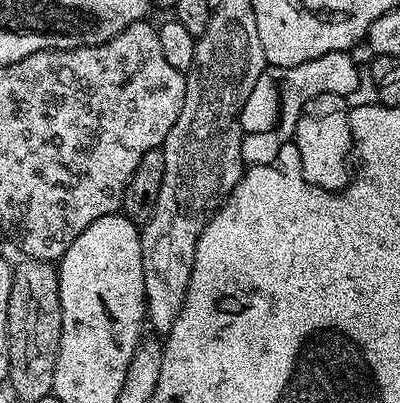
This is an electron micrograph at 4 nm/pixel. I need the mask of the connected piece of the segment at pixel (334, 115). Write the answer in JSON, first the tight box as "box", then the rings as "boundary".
{"box":[295,94,353,192],"boundary":[[[319,94],[305,103],[297,119],[295,143],[301,155],[303,174],[307,182],[328,192],[340,192],[351,183],[349,160],[353,135],[349,129],[349,110],[346,97],[339,94]]]}

